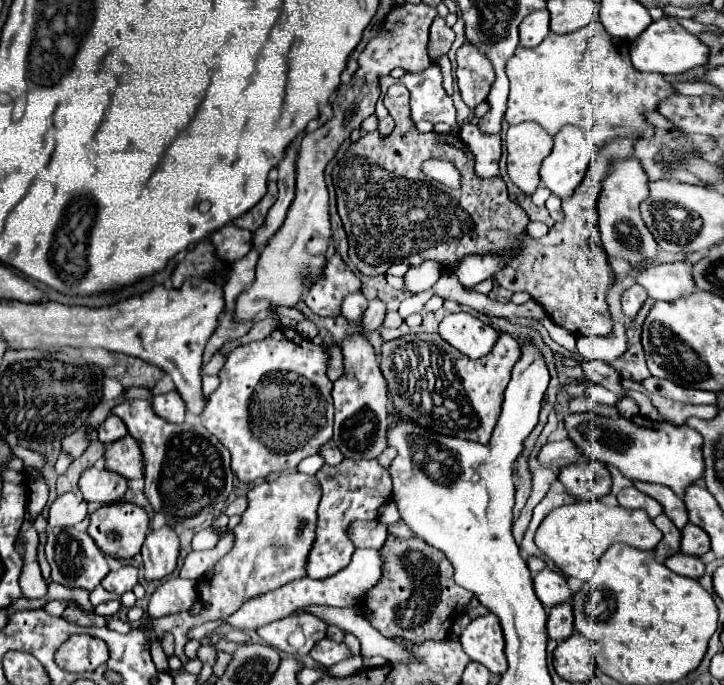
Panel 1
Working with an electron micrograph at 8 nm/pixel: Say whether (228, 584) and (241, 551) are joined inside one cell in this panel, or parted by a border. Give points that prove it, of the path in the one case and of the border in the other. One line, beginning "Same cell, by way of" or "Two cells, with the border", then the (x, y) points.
Same cell, by way of (231, 574)

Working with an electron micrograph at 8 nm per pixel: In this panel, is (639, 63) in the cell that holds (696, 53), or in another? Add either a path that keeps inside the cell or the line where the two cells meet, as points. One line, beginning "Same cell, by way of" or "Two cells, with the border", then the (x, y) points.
Same cell, by way of (639, 56)

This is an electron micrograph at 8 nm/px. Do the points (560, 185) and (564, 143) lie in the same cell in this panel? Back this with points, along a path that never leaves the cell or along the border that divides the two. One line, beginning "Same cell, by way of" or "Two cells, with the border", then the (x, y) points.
Same cell, by way of (561, 167)

